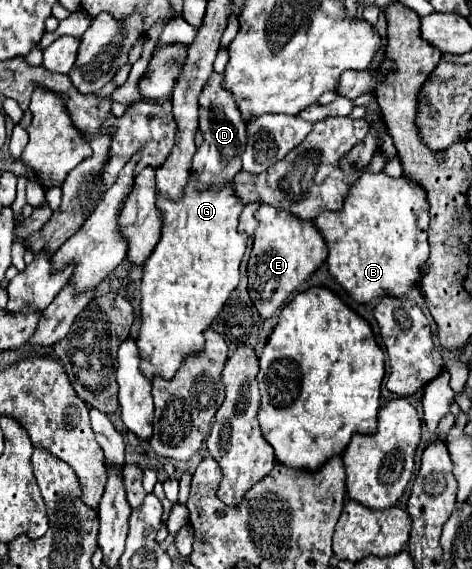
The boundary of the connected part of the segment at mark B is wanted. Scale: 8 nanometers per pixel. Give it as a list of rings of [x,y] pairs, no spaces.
[[[384,170],[378,174],[364,172],[358,182],[352,186],[344,200],[344,208],[336,212],[320,212],[316,216],[316,228],[322,232],[328,244],[328,270],[330,274],[344,286],[344,290],[358,302],[370,302],[382,296],[402,298],[408,294],[418,282],[420,272],[424,270],[424,262],[428,260],[428,198],[424,188],[416,182],[408,180],[408,176],[392,178]]]

